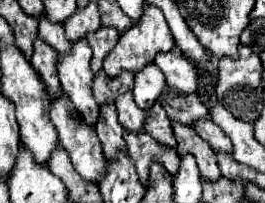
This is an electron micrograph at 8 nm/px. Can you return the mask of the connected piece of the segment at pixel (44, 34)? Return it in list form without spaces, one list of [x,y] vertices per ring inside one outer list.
[[[42,16],[38,34],[44,42],[50,42],[50,46],[54,46],[54,50],[58,50],[58,54],[68,54],[70,52],[70,42],[64,36],[64,26],[62,24],[52,24],[46,16]]]

